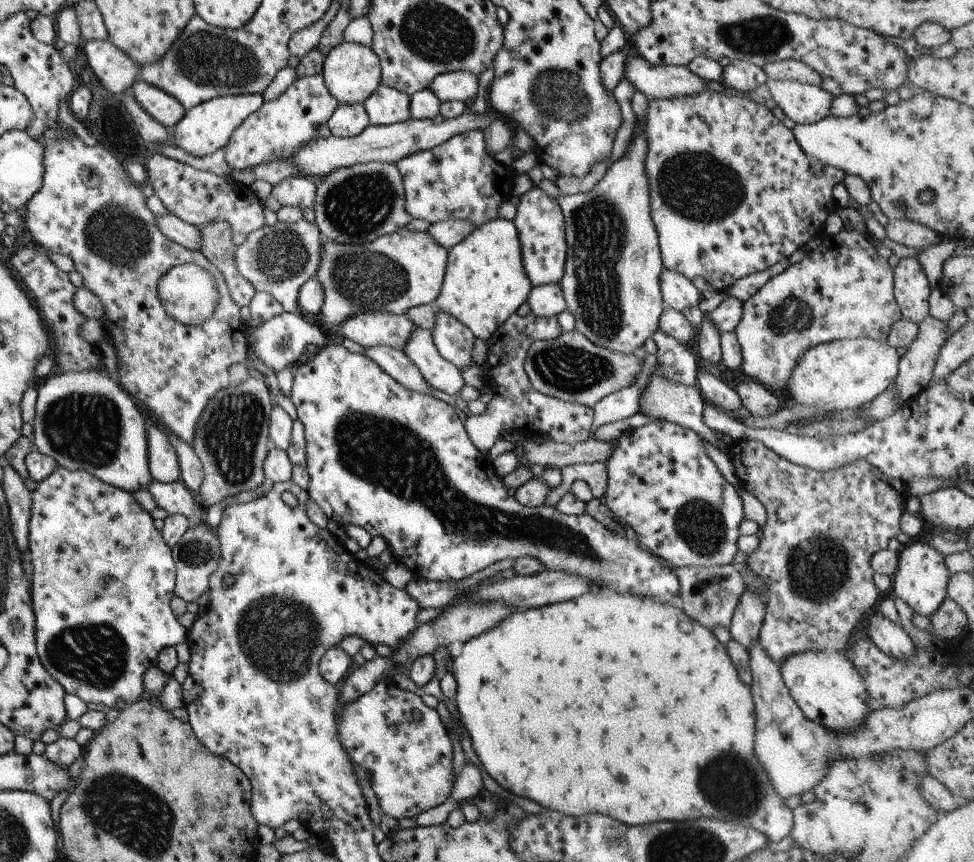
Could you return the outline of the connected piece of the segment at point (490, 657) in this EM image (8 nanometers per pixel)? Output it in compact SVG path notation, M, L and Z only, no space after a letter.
M609 588L591 590L585 592L581 596L571 598L571 600L563 600L563 602L552 603L538 608L529 608L525 611L515 610L512 611L507 618L503 618L499 624L495 624L493 628L485 630L479 636L473 636L471 640L463 642L460 654L456 657L451 657L451 671L450 673L455 680L455 696L451 701L451 707L454 709L458 716L459 724L464 728L464 732L471 739L471 746L475 752L481 768L485 770L486 774L495 781L495 783L502 789L514 796L524 797L537 803L541 807L556 811L568 816L583 816L583 814L591 814L591 812L599 812L599 814L607 814L615 821L625 824L627 826L649 825L660 821L676 821L682 822L685 820L696 820L699 818L715 818L715 820L735 820L737 824L742 826L749 826L755 828L757 832L761 832L769 843L779 843L785 839L791 828L793 828L793 813L792 810L783 804L783 798L777 796L773 792L773 788L769 788L769 780L759 768L755 754L753 754L753 740L754 740L754 725L755 725L755 712L754 705L750 694L750 686L745 686L738 678L737 668L731 664L726 650L719 644L717 638L709 632L707 628L701 627L695 620L689 620L679 605L676 604L661 604L659 600L651 600L649 598L641 598L641 596L633 596L633 594L619 594L613 592Z

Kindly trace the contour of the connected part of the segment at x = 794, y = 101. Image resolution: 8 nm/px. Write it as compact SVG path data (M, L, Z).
M767 79L764 84L775 103L777 114L787 117L795 125L814 124L828 116L832 97L823 88L816 85L804 84L803 82L796 82L795 80Z

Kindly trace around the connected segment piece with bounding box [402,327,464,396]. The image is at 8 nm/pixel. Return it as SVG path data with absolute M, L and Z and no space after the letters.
M415 328L413 334L409 334L402 352L411 364L415 364L429 387L451 396L458 394L464 385L459 370L437 353L429 331Z

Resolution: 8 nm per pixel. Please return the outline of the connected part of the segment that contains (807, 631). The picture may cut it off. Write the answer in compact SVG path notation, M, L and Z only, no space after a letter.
M753 440L733 441L732 445L728 447L726 456L731 466L733 466L733 472L739 480L741 488L749 492L765 510L765 524L763 524L763 527L758 533L759 546L749 554L745 564L767 586L768 594L765 597L765 614L763 614L763 621L758 634L759 646L765 650L765 654L769 656L769 659L777 664L783 662L787 656L801 654L801 652L817 652L817 650L825 649L835 650L837 652L843 651L851 640L850 636L857 622L864 623L869 614L874 611L873 608L875 602L877 602L879 592L872 582L874 571L871 569L870 559L879 550L887 549L890 538L895 537L899 532L899 518L904 512L907 496L909 495L907 487L901 480L887 478L887 476L882 475L877 468L868 464L865 460L855 460L855 462L851 462L847 466L837 468L837 470L817 472L788 462L785 458L779 457L777 454L771 452L769 448L765 448L761 442Z

